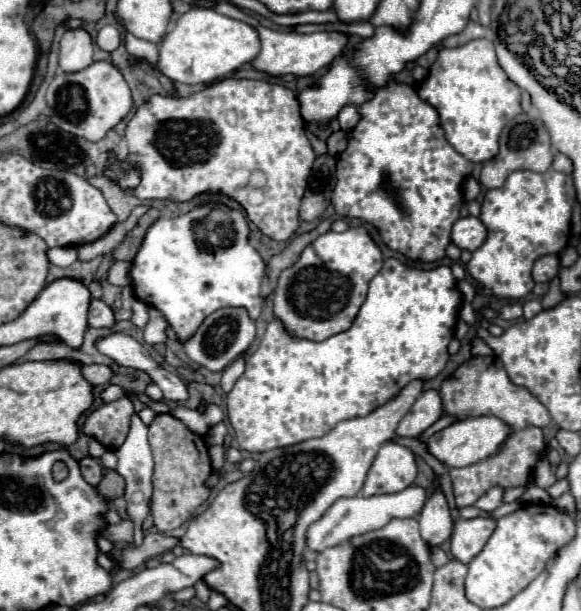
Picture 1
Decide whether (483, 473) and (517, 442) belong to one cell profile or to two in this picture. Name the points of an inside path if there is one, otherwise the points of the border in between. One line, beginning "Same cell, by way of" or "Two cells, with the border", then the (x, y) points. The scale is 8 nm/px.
Same cell, by way of (498, 460)

